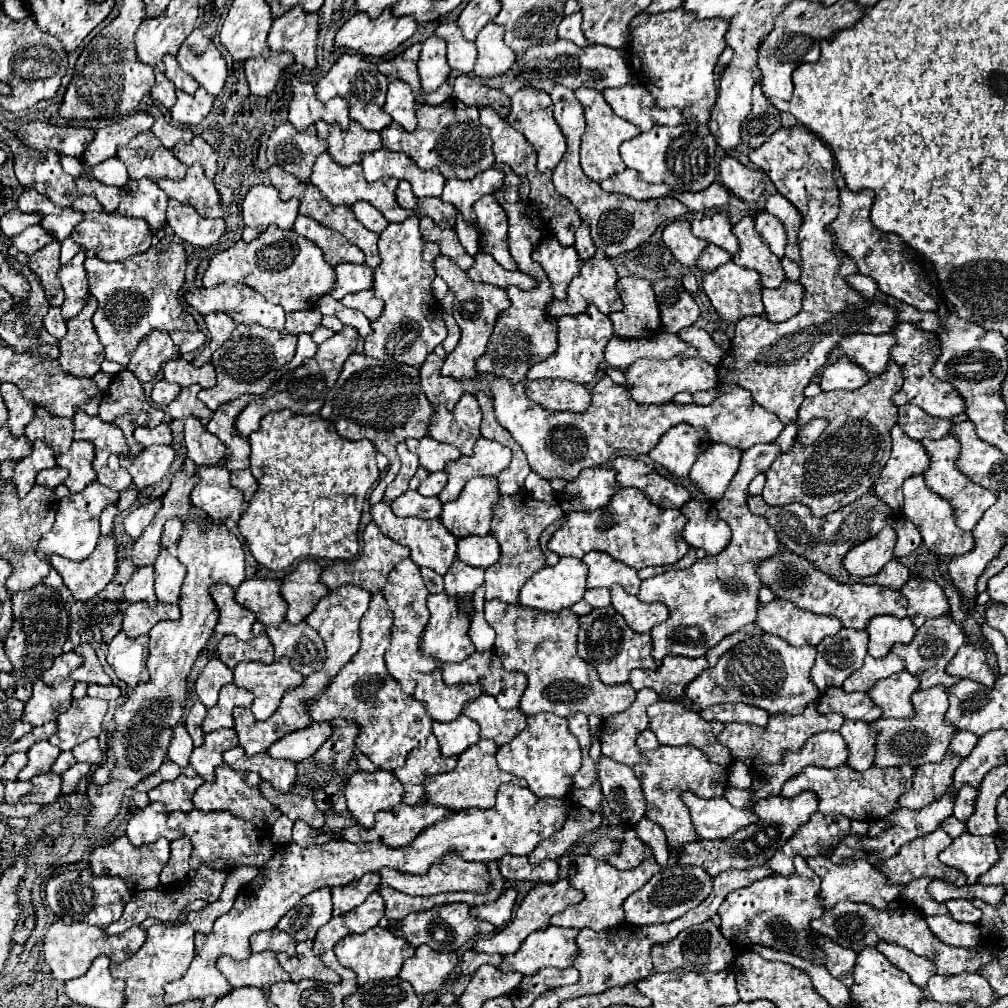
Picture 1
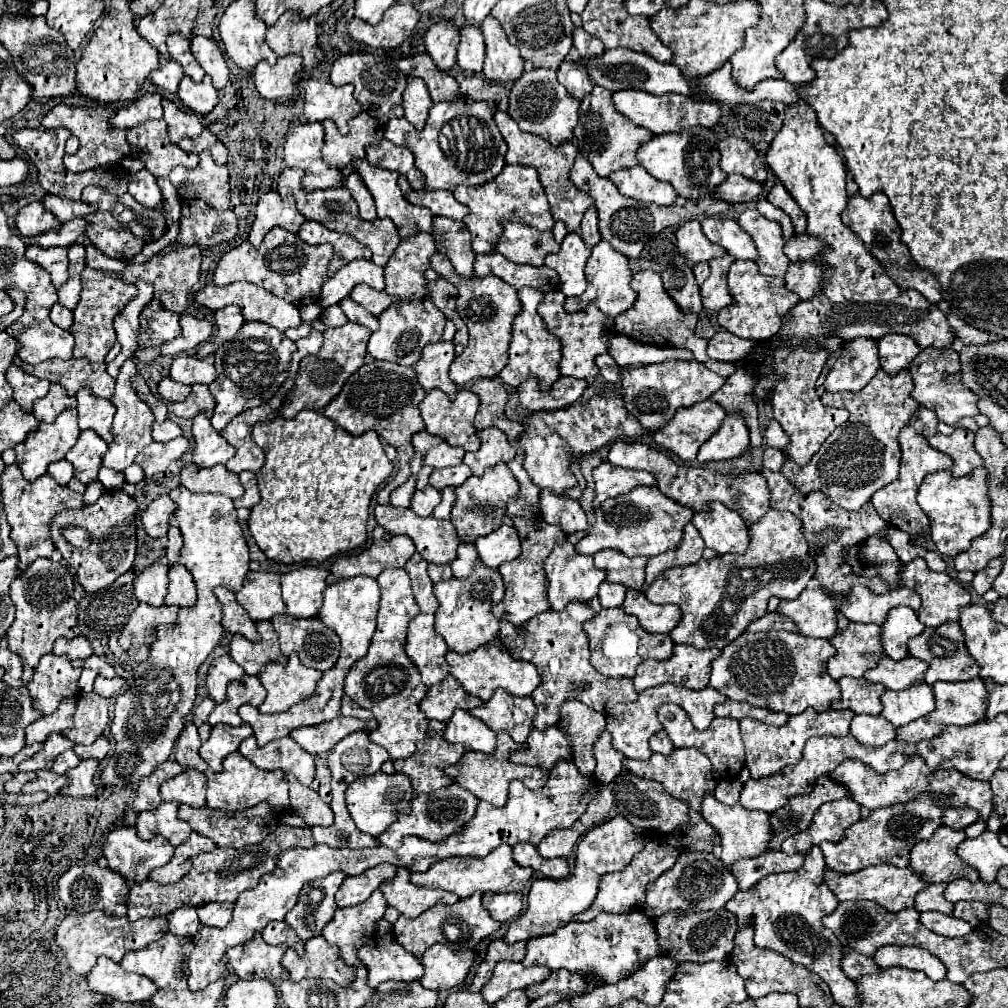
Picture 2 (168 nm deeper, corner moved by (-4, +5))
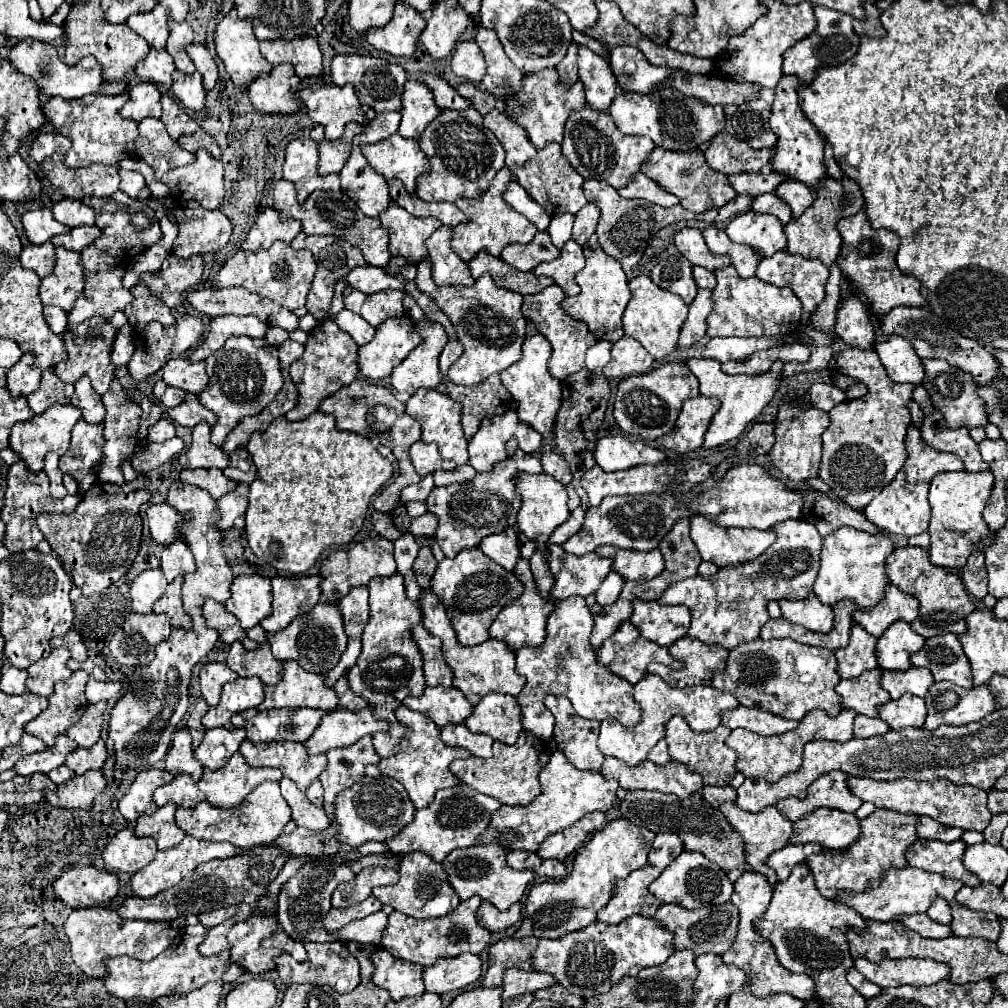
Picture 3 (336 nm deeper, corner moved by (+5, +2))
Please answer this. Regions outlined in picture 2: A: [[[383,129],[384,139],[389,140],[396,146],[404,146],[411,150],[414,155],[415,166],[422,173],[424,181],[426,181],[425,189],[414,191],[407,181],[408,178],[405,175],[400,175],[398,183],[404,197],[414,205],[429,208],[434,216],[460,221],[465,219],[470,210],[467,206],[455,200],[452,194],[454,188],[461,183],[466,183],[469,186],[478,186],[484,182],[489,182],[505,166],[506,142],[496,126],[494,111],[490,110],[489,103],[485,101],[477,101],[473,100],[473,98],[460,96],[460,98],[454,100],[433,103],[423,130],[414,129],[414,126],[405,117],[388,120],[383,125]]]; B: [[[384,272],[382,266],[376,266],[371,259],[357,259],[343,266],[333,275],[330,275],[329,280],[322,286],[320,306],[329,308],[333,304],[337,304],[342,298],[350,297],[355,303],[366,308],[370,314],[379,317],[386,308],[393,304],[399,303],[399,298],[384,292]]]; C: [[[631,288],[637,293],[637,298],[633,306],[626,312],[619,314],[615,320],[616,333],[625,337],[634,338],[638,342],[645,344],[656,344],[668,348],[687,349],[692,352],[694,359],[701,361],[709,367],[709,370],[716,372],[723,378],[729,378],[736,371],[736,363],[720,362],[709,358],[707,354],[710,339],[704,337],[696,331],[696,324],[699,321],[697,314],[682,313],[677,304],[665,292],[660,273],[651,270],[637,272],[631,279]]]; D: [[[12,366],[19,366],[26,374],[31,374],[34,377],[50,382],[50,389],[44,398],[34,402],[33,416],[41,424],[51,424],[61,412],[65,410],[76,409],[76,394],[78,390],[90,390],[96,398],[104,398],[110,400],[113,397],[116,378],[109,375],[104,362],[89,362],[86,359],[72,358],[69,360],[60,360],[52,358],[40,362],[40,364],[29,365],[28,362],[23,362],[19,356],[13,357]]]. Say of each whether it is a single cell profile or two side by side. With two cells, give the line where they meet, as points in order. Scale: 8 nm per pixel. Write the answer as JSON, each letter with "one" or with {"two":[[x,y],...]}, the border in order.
{"A":{"two":[[425,187],[430,189],[442,188],[451,191]]},"B":{"two":[[383,291],[361,282],[350,291],[349,296]]},"C":"one","D":{"two":[[50,384],[57,383],[69,396],[75,397]]}}

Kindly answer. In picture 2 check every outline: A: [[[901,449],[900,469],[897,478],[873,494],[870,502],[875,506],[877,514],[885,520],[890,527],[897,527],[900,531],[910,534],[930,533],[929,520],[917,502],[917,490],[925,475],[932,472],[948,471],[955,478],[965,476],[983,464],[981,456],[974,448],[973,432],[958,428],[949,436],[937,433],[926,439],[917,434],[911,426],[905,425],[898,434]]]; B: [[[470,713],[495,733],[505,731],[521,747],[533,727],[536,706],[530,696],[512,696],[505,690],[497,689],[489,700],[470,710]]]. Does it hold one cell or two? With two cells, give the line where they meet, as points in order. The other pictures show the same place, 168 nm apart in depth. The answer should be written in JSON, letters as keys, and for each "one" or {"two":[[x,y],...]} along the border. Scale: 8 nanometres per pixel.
{"A":{"two":[[928,439],[927,441],[931,446],[943,451],[951,459],[948,470]]},"B":"one"}

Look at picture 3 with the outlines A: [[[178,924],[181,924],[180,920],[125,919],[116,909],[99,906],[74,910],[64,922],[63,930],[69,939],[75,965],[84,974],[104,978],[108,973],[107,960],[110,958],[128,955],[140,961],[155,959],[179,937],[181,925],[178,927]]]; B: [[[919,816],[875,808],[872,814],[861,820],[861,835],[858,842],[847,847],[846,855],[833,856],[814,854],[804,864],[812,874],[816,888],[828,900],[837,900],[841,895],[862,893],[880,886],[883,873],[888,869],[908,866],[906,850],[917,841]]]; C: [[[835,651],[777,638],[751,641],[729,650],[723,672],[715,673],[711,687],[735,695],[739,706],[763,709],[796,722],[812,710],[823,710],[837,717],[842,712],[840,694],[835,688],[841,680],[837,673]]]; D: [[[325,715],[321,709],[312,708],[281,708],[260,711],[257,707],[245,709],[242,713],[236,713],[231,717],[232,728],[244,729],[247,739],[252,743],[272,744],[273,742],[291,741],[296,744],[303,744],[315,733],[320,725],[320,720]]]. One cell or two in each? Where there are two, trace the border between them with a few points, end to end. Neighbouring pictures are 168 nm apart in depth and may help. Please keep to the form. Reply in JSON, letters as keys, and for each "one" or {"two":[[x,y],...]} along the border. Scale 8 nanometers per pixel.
{"A":"one","B":"one","C":"one","D":"one"}

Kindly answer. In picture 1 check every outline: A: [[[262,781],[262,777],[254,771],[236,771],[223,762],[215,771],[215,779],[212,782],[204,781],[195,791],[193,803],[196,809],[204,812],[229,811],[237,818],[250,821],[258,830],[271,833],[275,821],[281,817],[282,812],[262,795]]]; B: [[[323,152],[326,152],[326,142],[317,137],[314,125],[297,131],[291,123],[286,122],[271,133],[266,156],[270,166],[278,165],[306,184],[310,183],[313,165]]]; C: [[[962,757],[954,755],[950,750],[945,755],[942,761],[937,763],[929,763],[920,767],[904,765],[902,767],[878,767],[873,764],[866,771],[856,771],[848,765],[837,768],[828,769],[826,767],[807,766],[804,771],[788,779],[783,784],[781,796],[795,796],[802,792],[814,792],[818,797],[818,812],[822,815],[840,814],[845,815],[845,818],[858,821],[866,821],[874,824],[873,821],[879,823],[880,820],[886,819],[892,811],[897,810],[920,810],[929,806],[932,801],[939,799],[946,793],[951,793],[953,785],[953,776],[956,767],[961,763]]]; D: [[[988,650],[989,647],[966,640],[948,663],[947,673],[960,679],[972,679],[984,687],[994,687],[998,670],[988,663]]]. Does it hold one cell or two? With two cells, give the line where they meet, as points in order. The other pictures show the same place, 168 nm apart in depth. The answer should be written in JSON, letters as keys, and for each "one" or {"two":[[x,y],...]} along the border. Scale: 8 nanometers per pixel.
{"A":"one","B":"one","C":{"two":[[916,768],[913,771],[912,785],[897,800],[898,807]]},"D":"one"}

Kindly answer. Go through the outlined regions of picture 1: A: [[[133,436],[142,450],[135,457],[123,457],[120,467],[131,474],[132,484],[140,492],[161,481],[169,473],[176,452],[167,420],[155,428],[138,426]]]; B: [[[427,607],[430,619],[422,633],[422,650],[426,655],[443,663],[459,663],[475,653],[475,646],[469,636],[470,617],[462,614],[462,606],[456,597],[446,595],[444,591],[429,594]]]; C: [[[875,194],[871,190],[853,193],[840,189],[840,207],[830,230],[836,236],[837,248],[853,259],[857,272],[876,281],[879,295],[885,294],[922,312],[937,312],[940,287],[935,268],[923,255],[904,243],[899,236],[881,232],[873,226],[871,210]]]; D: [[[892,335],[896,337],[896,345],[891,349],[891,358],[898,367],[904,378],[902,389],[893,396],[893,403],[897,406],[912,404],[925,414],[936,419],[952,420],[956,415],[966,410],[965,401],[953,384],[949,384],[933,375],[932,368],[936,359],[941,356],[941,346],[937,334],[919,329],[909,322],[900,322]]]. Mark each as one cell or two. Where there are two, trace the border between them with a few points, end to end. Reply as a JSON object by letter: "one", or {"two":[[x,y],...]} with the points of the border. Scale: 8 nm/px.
{"A":{"two":[[171,446],[167,444],[150,444],[142,448]]},"B":"one","C":"one","D":"one"}

